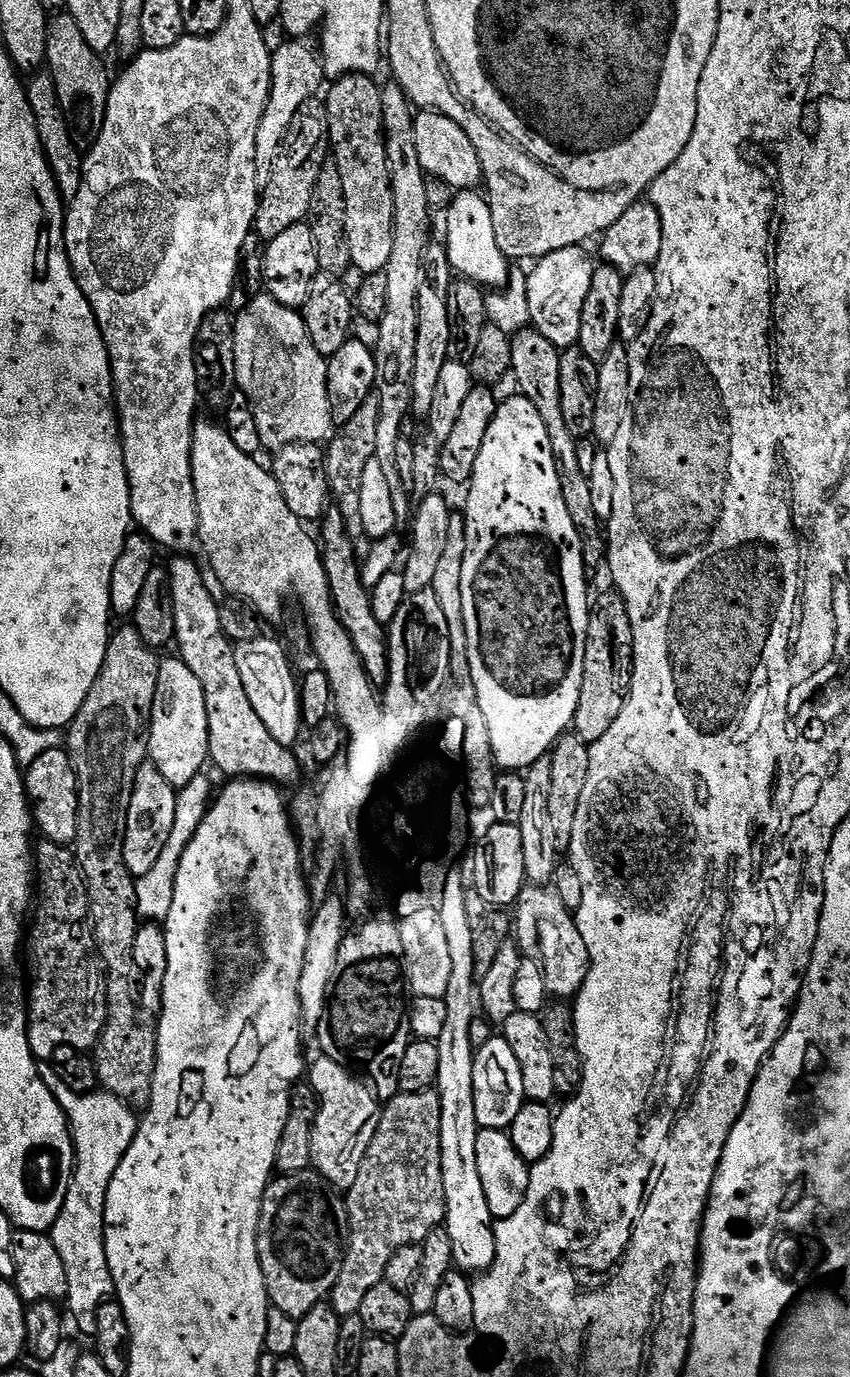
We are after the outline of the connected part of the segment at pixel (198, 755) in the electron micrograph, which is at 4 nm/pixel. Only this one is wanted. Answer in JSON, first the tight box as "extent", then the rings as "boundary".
{"extent":[146,658,208,786],"boundary":[[[173,658],[173,660],[159,661],[156,669],[156,693],[152,695],[152,706],[150,715],[146,720],[146,744],[148,740],[148,752],[151,763],[156,765],[156,769],[170,782],[177,786],[179,782],[188,780],[191,768],[196,768],[196,764],[201,764],[202,758],[208,760],[208,723],[206,722],[206,704],[202,694],[202,686],[194,674],[190,674],[190,666],[186,666],[183,660]]]}

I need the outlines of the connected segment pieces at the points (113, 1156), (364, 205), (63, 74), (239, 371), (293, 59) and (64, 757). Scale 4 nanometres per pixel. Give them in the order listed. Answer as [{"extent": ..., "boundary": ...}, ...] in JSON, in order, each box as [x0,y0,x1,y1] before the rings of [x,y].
[{"extent":[40,1063,138,1326],"boundary":[[[51,1063],[40,1064],[40,1077],[62,1106],[72,1134],[72,1177],[68,1180],[60,1210],[52,1220],[50,1235],[66,1270],[68,1308],[88,1326],[101,1300],[109,1299],[114,1292],[104,1245],[104,1195],[112,1172],[134,1138],[138,1116],[110,1091],[78,1090],[76,1085],[66,1082],[66,1078],[54,1074]]]},{"extent":[323,72,394,274],"boundary":[[[355,72],[349,76],[342,76],[338,80],[331,81],[332,89],[328,92],[328,100],[323,101],[324,109],[328,115],[328,142],[330,145],[330,156],[334,161],[338,174],[342,174],[342,191],[346,194],[346,242],[350,246],[351,267],[357,268],[360,274],[371,274],[382,272],[391,254],[392,230],[394,228],[394,200],[392,198],[391,174],[387,164],[387,146],[384,142],[384,123],[382,122],[382,100],[380,98],[381,85],[370,76],[363,76]]]},{"extent":[46,10,110,137],"boundary":[[[60,10],[49,19],[46,64],[56,83],[60,109],[77,137],[95,137],[104,125],[110,76],[108,80],[108,68],[100,60],[103,60],[101,53],[95,52],[90,42],[82,38],[82,30],[78,30],[78,22],[71,12]]]},{"extent":[234,294,334,445],"boundary":[[[261,294],[235,313],[234,323],[234,384],[246,394],[261,445],[274,443],[276,436],[312,438],[320,424],[316,416],[333,411],[334,405],[328,398],[328,360],[308,337],[303,315]]]},{"extent":[256,38,326,170],"boundary":[[[296,38],[287,42],[289,44],[284,44],[272,52],[272,85],[256,130],[256,167],[260,170],[271,169],[280,159],[292,120],[300,107],[317,95],[320,83],[325,83],[326,80],[321,57],[313,49],[312,53],[304,42]]]},{"extent":[23,747,80,845],"boundary":[[[58,747],[38,754],[38,758],[34,758],[27,765],[23,778],[24,791],[28,794],[35,827],[41,828],[44,831],[43,835],[55,844],[71,845],[76,838],[76,811],[80,808],[80,798],[76,786],[76,771],[72,769],[72,759],[69,758],[67,751],[63,747]]]}]

